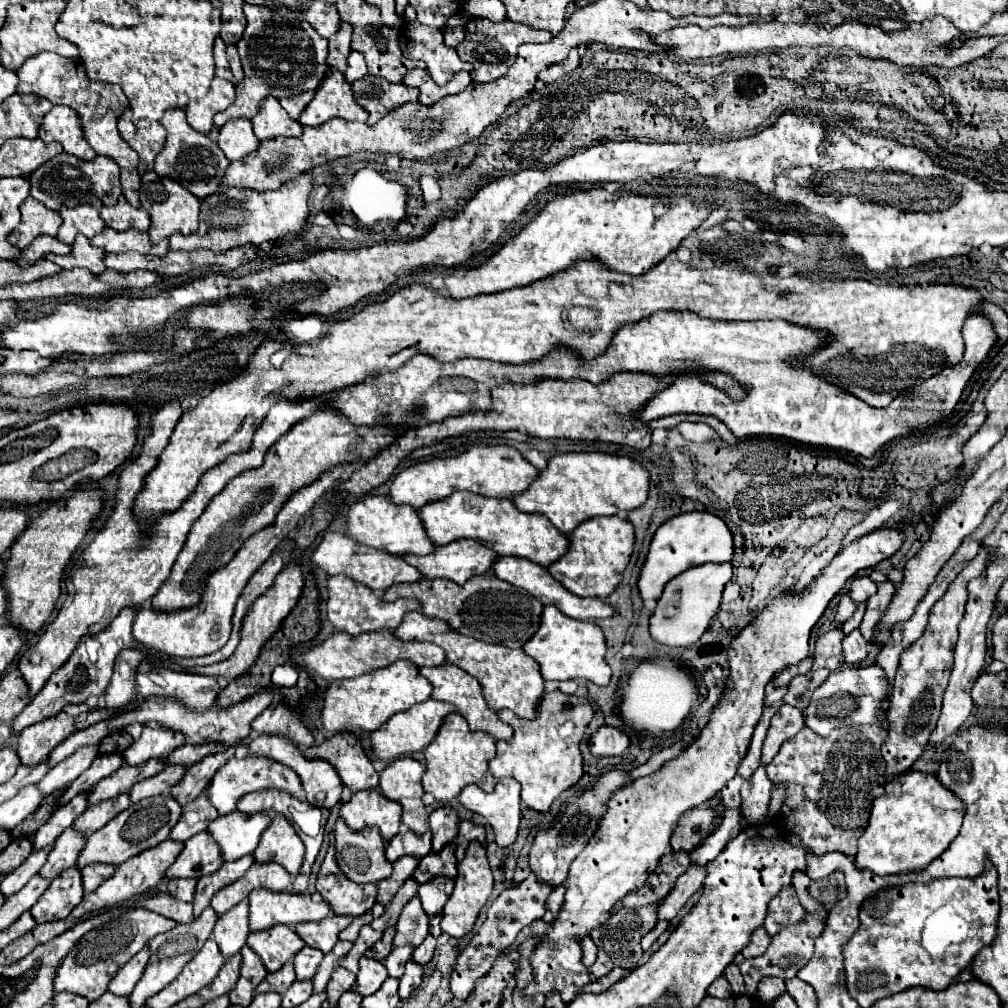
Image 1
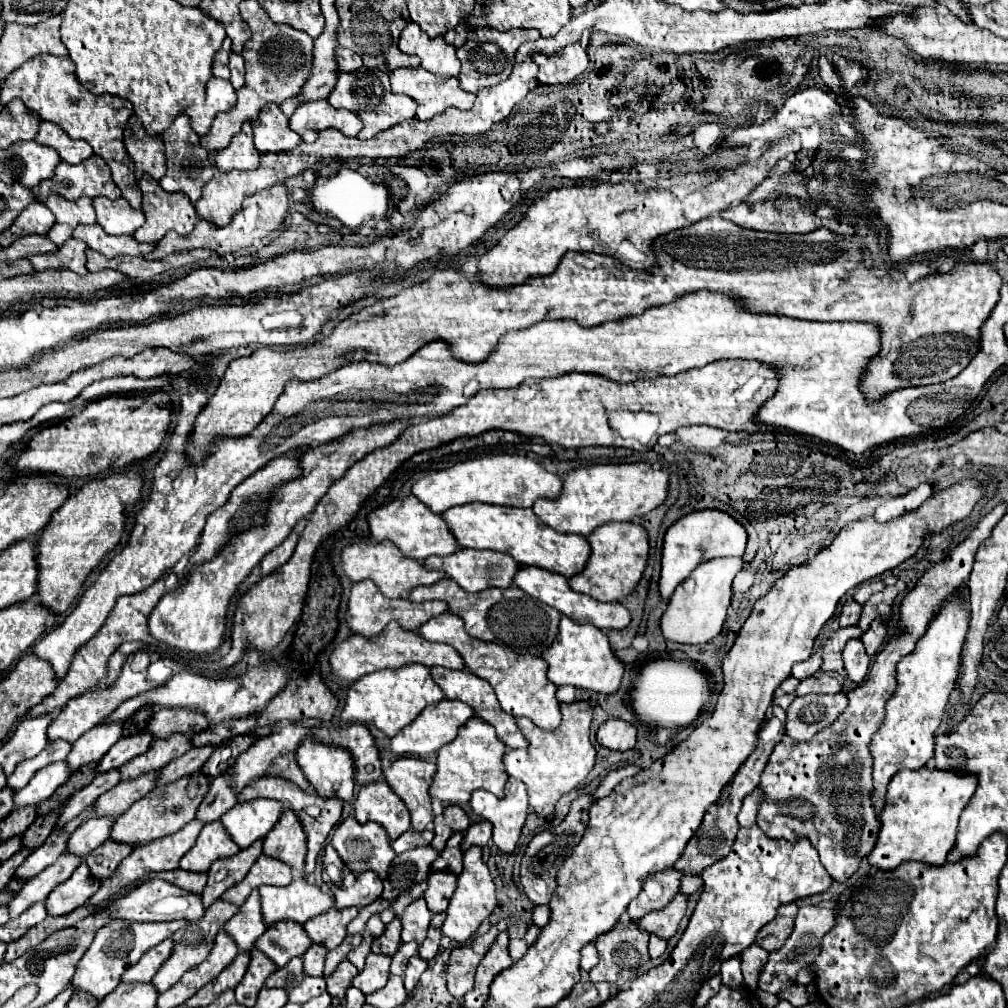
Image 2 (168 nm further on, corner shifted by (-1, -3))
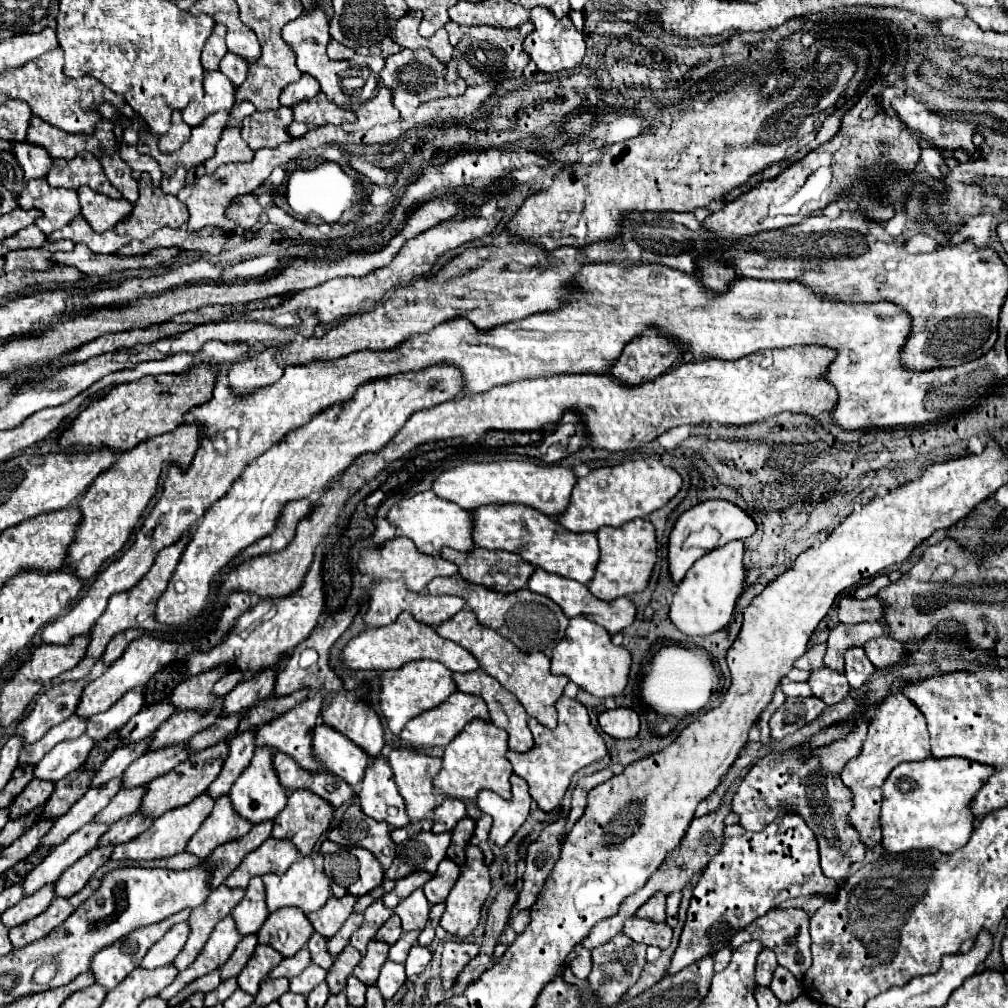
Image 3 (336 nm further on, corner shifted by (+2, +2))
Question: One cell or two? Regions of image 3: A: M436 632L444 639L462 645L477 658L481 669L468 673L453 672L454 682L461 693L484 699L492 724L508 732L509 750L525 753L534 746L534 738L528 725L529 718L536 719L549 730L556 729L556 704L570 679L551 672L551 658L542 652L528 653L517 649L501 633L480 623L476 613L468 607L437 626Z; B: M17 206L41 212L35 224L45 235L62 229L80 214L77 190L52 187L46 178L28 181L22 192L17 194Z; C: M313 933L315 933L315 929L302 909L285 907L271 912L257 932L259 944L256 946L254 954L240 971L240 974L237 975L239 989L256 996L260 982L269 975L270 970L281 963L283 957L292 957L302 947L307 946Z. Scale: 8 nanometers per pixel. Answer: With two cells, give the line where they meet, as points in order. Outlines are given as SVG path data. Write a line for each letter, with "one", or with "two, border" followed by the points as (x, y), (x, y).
A: two, border (481, 669), (485, 670), (507, 688), (517, 698), (529, 717)
B: one
C: two, border (259, 944), (270, 944), (283, 956)

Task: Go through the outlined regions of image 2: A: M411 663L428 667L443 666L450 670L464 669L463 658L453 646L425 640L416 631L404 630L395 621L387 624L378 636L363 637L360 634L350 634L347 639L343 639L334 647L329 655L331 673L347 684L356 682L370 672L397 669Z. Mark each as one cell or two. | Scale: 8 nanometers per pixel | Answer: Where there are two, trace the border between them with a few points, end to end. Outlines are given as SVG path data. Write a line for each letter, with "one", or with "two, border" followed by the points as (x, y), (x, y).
A: one

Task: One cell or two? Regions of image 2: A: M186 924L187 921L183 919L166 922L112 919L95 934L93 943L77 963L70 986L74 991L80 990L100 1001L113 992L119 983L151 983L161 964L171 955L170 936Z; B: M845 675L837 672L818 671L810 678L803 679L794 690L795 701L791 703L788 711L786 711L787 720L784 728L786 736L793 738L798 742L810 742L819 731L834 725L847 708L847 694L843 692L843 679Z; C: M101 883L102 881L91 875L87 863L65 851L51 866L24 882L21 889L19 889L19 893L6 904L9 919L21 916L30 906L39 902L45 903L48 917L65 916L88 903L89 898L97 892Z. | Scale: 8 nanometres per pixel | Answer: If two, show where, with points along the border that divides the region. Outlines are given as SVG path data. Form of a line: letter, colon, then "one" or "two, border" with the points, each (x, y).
A: two, border (169, 939), (163, 939), (130, 964), (121, 974), (120, 982)
B: two, border (841, 690), (834, 693), (813, 693), (795, 697)
C: two, border (82, 861), (66, 880), (58, 884), (46, 896), (44, 901)

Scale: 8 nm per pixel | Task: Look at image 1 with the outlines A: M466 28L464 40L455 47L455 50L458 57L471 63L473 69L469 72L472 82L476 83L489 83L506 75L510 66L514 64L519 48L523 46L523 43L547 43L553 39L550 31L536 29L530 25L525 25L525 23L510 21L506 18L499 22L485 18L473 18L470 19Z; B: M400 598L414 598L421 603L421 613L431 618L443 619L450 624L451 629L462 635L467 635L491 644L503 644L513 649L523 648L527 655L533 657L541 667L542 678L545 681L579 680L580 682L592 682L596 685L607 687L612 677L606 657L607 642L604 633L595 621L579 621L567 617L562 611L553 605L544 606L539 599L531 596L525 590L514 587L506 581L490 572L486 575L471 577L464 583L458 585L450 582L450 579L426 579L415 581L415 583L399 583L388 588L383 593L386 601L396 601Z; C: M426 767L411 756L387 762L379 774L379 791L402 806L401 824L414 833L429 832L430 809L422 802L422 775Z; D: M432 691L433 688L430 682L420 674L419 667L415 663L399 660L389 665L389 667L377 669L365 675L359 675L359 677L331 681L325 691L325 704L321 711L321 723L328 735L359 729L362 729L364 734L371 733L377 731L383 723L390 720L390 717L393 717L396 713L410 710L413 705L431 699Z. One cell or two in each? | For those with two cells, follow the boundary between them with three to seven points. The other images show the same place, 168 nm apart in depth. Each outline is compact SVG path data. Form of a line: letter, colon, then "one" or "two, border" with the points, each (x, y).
A: one
B: two, border (545, 606), (542, 609), (537, 630), (523, 647)
C: one
D: one

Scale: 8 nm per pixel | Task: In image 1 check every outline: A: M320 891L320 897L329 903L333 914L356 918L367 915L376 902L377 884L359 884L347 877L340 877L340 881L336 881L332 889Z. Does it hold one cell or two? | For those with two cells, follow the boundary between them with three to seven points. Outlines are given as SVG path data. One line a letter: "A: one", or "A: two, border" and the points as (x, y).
A: one

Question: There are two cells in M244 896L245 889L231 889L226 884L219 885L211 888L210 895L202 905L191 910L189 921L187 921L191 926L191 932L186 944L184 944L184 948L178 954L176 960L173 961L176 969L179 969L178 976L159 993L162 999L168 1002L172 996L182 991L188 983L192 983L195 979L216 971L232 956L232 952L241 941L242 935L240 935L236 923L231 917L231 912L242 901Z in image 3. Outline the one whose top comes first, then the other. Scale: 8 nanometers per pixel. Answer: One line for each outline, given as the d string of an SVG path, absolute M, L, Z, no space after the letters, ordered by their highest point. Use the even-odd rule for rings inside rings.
M226 884L211 888L211 893L206 901L191 910L189 921L187 921L191 926L191 932L184 948L173 961L176 969L182 971L191 965L206 945L217 923L224 917L231 915L234 907L242 901L244 896L245 889L231 889Z
M231 915L221 919L214 927L214 931L212 931L198 957L195 957L195 960L188 968L179 971L176 979L166 986L159 993L159 996L168 1002L172 996L182 991L188 983L192 983L195 979L199 979L203 975L222 967L232 956L232 952L241 939L242 935L240 935Z

